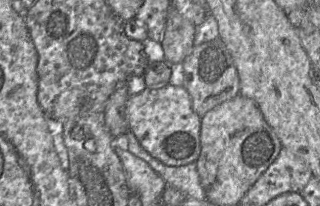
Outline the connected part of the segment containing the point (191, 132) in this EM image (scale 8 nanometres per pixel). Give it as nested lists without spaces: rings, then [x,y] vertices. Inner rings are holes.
[[[147,86],[127,101],[126,116],[140,145],[154,158],[167,166],[181,166],[195,162],[200,152],[200,121],[192,109],[191,99],[183,86]]]

